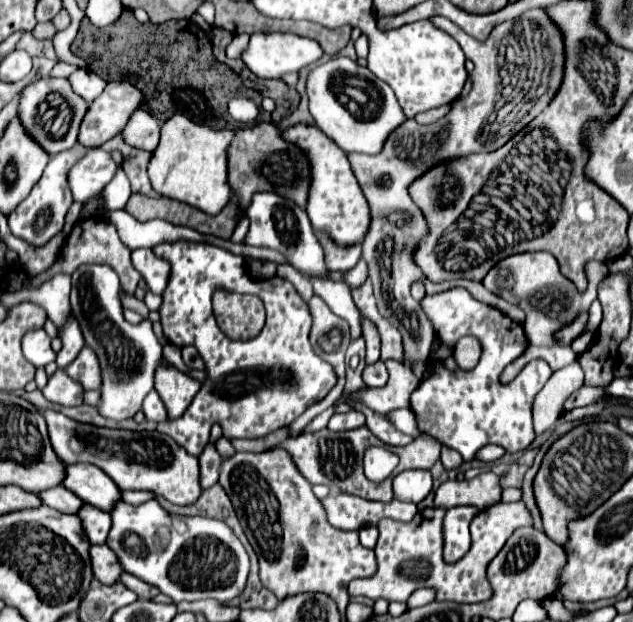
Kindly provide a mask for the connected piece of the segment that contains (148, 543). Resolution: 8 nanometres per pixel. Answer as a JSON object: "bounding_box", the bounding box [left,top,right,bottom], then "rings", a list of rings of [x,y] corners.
{"bounding_box":[106,499,248,603],"rings":[[[154,499],[130,505],[116,501],[106,545],[116,553],[124,571],[144,579],[168,595],[174,603],[216,599],[232,601],[246,585],[248,553],[234,531],[218,519],[176,517],[166,513]]]}

